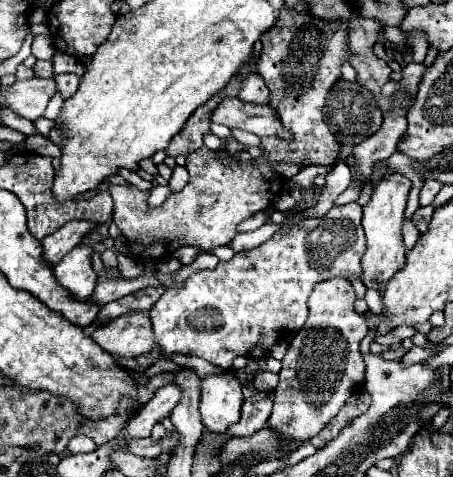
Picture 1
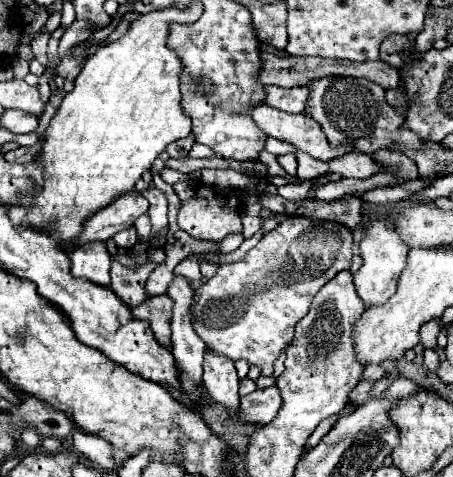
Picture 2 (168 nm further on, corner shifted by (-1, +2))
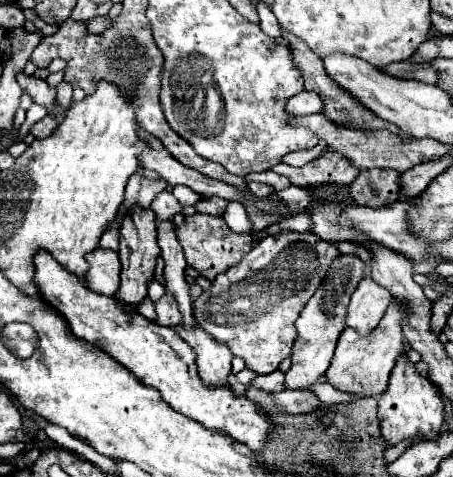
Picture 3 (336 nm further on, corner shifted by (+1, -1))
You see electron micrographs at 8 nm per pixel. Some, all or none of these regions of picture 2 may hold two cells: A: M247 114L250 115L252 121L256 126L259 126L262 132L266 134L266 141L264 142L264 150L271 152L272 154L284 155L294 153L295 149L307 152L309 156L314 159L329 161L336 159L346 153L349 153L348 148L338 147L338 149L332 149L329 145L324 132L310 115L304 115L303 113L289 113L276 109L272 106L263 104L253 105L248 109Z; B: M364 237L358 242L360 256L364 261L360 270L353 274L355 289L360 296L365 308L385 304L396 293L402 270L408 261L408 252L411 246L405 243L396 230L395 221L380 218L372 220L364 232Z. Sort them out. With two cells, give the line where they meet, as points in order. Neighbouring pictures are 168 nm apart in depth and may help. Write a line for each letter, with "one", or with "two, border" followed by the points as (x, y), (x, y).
A: two, border (267, 137), (276, 137), (281, 141), (289, 143), (294, 149)
B: one

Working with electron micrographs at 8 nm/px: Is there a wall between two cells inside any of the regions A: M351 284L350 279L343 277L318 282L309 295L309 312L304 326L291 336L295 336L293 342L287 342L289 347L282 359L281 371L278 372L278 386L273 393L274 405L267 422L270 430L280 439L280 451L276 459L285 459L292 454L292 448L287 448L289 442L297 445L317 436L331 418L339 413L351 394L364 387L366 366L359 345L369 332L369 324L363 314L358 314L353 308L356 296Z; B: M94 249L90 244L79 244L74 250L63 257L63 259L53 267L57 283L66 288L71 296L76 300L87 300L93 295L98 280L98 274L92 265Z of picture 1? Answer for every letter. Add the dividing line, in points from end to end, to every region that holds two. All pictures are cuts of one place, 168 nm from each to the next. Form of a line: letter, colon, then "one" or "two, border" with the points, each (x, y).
A: one
B: one

